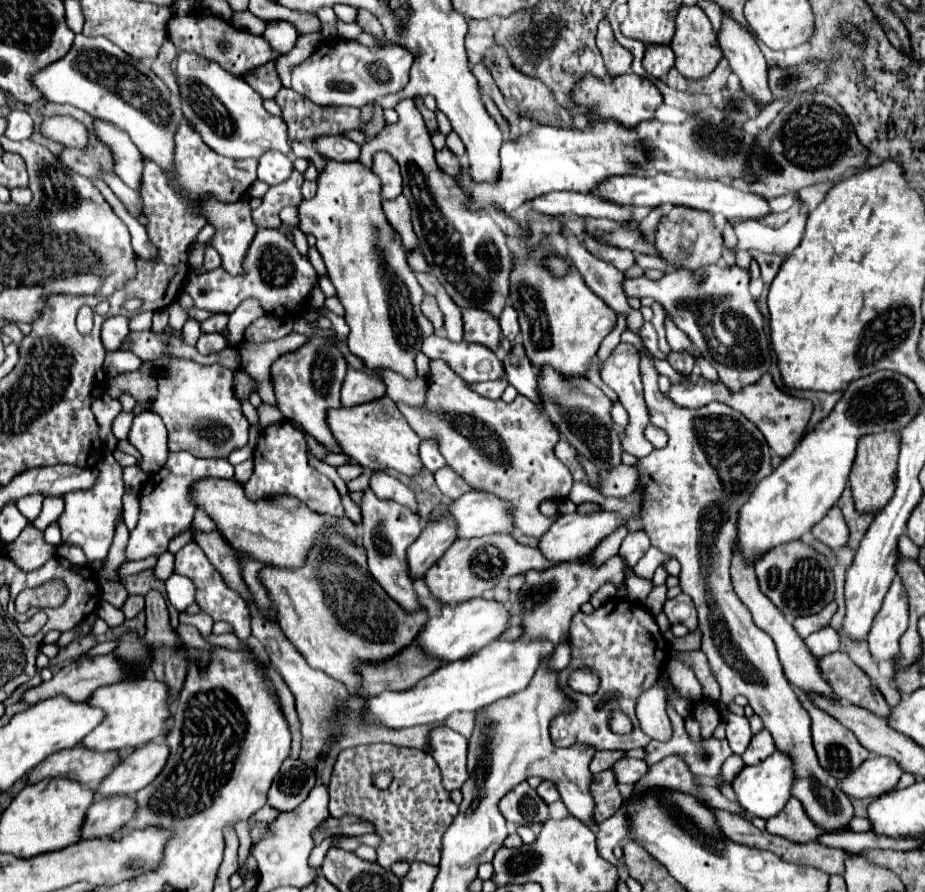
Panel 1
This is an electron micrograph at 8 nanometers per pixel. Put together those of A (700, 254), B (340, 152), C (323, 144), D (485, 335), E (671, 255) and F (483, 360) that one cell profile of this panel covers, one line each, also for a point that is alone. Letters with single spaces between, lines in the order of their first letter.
A E
B C
D
F

